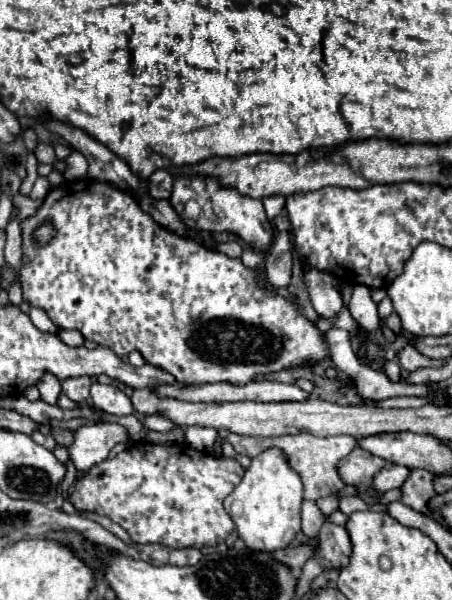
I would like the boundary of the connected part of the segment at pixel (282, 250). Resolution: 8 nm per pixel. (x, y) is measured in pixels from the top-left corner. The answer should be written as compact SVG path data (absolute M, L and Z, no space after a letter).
M278 231L274 247L270 249L268 255L256 255L256 253L252 253L250 247L246 247L240 259L246 267L256 267L258 263L266 265L270 285L286 287L292 277L292 261L294 261L290 231Z

